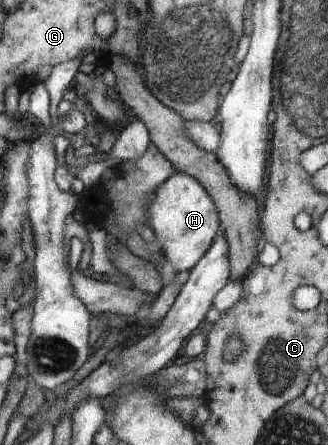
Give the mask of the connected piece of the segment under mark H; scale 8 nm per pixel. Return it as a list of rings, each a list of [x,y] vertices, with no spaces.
[[[176,171],[163,185],[151,195],[147,205],[147,223],[155,233],[152,246],[165,257],[165,261],[179,273],[191,272],[191,269],[207,254],[221,228],[219,213],[209,191],[199,179]]]

